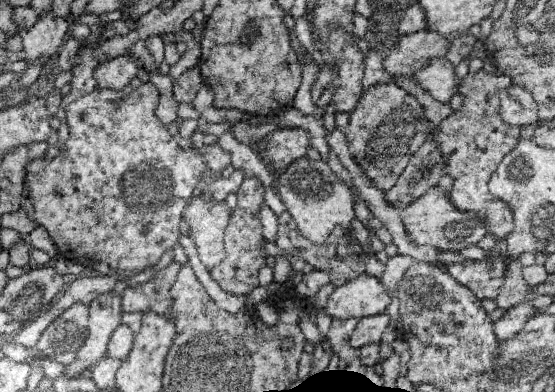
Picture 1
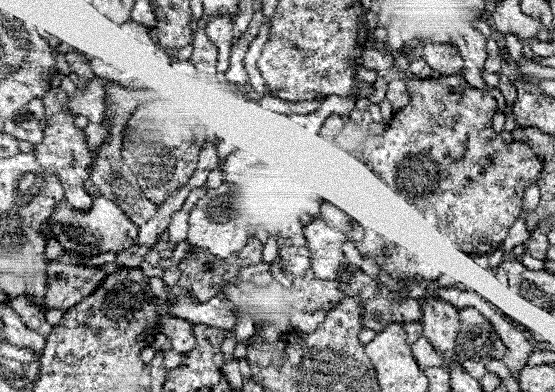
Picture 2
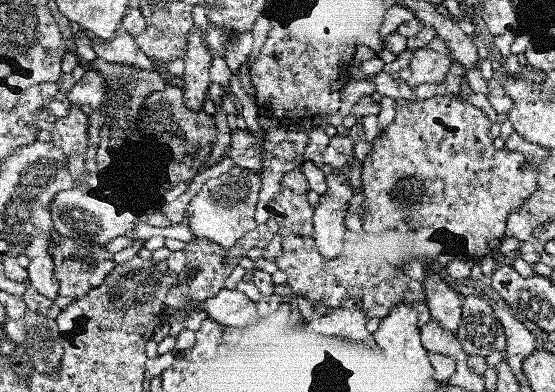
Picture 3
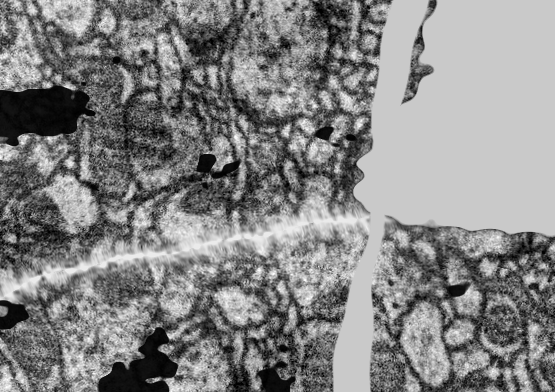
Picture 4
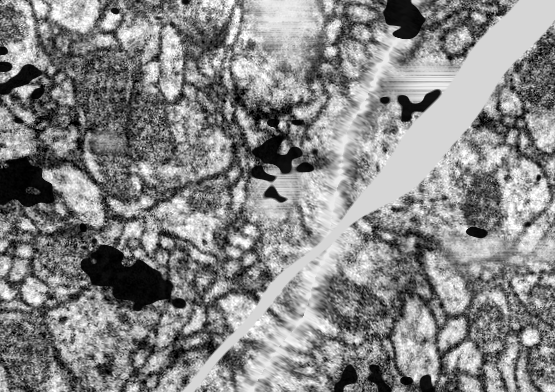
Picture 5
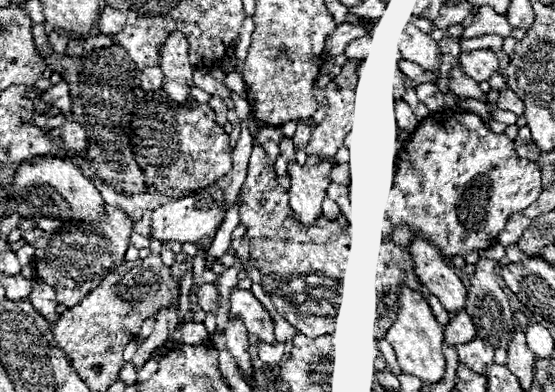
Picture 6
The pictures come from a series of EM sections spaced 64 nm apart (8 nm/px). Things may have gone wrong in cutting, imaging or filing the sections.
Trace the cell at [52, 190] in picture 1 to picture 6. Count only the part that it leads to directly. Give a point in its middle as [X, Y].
[454, 182]

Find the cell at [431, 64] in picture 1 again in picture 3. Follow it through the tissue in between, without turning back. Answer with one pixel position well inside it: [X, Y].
[90, 92]

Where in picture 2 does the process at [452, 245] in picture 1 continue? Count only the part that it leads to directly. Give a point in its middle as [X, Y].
[107, 229]

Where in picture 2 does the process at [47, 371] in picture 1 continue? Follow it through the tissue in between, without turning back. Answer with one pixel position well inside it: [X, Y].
[489, 383]

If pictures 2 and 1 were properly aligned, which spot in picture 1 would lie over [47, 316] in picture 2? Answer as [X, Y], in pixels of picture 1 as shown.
[498, 302]

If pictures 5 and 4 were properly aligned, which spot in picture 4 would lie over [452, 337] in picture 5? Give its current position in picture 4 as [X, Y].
[462, 332]

